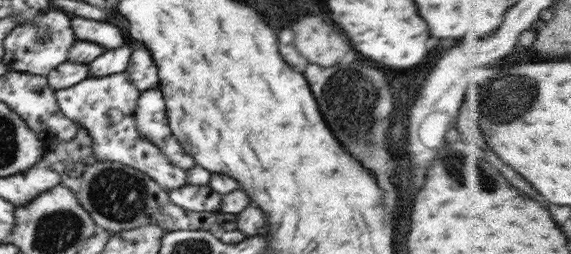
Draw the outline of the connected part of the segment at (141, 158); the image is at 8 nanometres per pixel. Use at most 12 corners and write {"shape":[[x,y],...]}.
{"shape":[[126,72],[55,91],[62,114],[118,162],[167,193],[188,171],[142,138]]}

